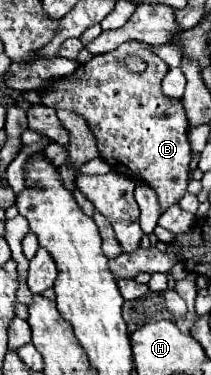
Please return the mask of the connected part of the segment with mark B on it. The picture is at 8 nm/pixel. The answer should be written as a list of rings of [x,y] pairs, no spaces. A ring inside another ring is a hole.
[[[126,42],[114,52],[94,56],[90,62],[80,64],[76,72],[54,80],[44,90],[38,88],[46,106],[80,114],[94,132],[100,156],[114,172],[146,182],[158,194],[162,212],[186,194],[190,172],[188,164],[192,160],[188,144],[190,124],[184,106],[180,100],[168,98],[160,88],[166,72],[166,62],[160,60],[148,46],[140,42]],[[126,54],[138,54],[148,64],[146,72],[128,72],[122,64]]]

